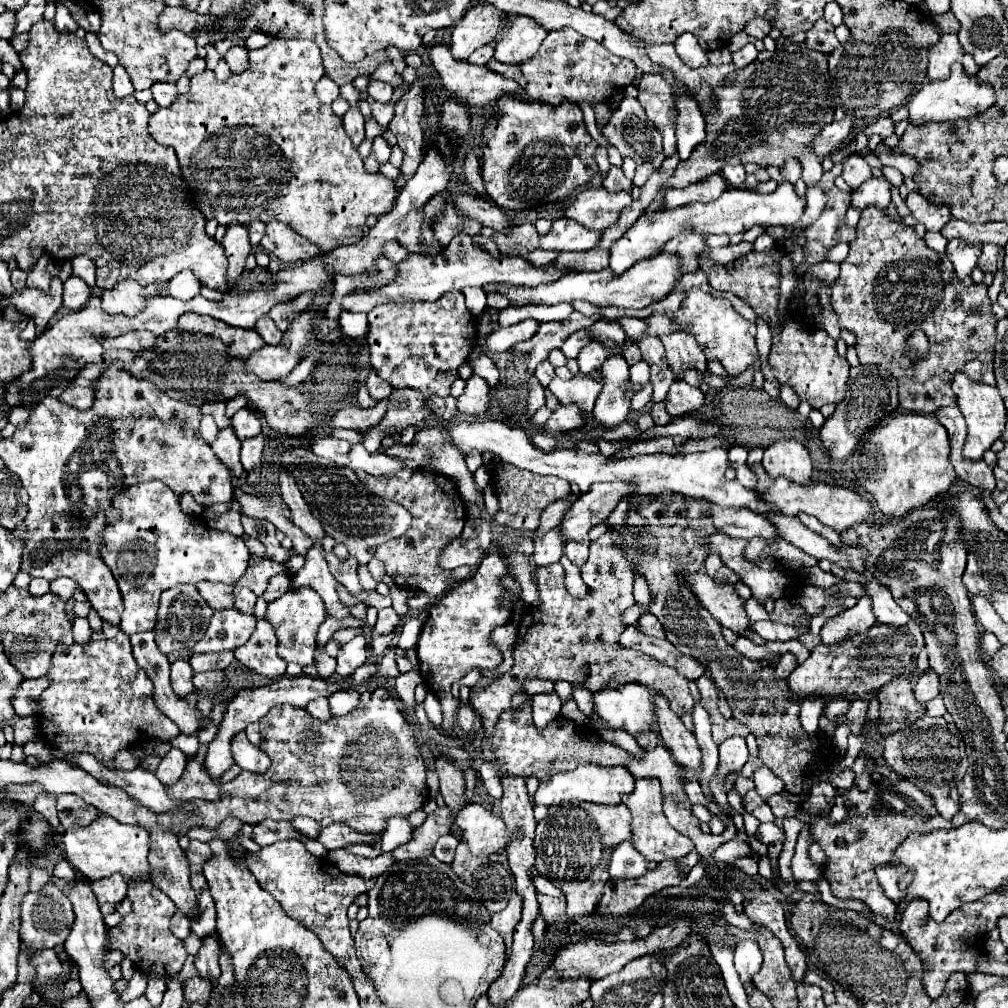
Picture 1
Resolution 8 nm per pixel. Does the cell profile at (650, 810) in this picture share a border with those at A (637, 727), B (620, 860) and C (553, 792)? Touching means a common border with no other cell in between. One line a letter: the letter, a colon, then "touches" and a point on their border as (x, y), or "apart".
A: apart
B: touches (638, 851)
C: touches (630, 792)

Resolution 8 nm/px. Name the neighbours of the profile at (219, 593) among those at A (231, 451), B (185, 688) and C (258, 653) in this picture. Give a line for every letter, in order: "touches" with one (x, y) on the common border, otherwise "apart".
A: apart
B: apart
C: apart

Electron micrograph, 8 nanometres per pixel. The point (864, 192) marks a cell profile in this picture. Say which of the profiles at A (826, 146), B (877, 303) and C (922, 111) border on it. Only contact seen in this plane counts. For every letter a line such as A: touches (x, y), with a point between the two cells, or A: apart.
A: apart
B: touches (874, 206)
C: apart

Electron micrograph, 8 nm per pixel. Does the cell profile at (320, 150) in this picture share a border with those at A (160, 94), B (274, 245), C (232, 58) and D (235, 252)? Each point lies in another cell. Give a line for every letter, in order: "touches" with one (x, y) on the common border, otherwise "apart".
A: touches (170, 104)
B: touches (296, 232)
C: touches (246, 68)
D: touches (237, 222)

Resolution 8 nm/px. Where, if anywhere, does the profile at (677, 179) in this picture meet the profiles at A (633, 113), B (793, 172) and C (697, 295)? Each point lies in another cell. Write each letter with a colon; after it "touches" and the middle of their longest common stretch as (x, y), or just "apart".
A: apart
B: touches (798, 161)
C: apart

